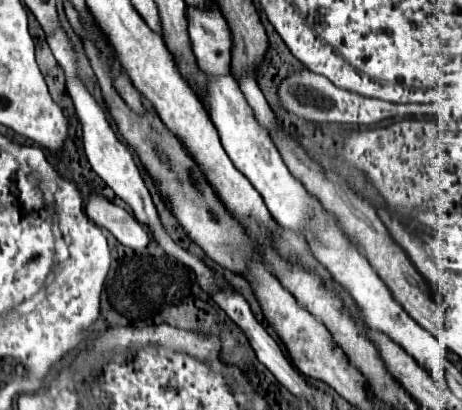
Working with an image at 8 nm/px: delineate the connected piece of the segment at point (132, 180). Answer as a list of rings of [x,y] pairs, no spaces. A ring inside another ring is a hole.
[[[58,25],[50,35],[46,35],[46,41],[48,41],[48,45],[50,45],[50,49],[52,49],[52,53],[54,53],[56,61],[58,61],[58,65],[62,67],[62,71],[64,71],[64,75],[66,75],[66,91],[68,91],[68,95],[72,97],[74,107],[76,107],[76,115],[78,115],[78,119],[80,119],[80,123],[82,123],[84,151],[86,151],[86,157],[88,157],[92,169],[98,173],[98,177],[100,177],[110,189],[114,189],[114,193],[116,193],[122,201],[126,201],[126,203],[132,207],[136,219],[138,219],[140,223],[146,223],[146,227],[148,227],[148,229],[152,231],[152,235],[154,235],[154,241],[164,249],[164,253],[168,253],[168,255],[172,255],[172,257],[180,259],[184,265],[188,265],[190,269],[194,269],[196,275],[198,275],[200,287],[202,287],[206,293],[212,293],[212,289],[216,287],[216,283],[214,283],[210,271],[208,271],[200,261],[194,261],[194,257],[190,257],[190,253],[186,253],[186,249],[182,249],[178,243],[174,243],[172,237],[168,235],[168,231],[162,227],[160,217],[158,217],[158,211],[156,211],[154,201],[152,201],[152,195],[150,195],[150,191],[148,191],[148,187],[146,187],[146,183],[144,183],[144,177],[142,177],[142,173],[140,173],[140,167],[138,167],[134,155],[132,155],[130,149],[118,139],[116,131],[112,129],[112,125],[110,125],[110,121],[108,121],[106,109],[98,105],[98,101],[92,97],[92,93],[88,91],[86,83],[84,83],[84,81],[80,79],[80,75],[78,75],[78,55],[76,55],[76,51],[74,51],[74,45],[72,45],[68,33],[64,31],[64,27]]]

